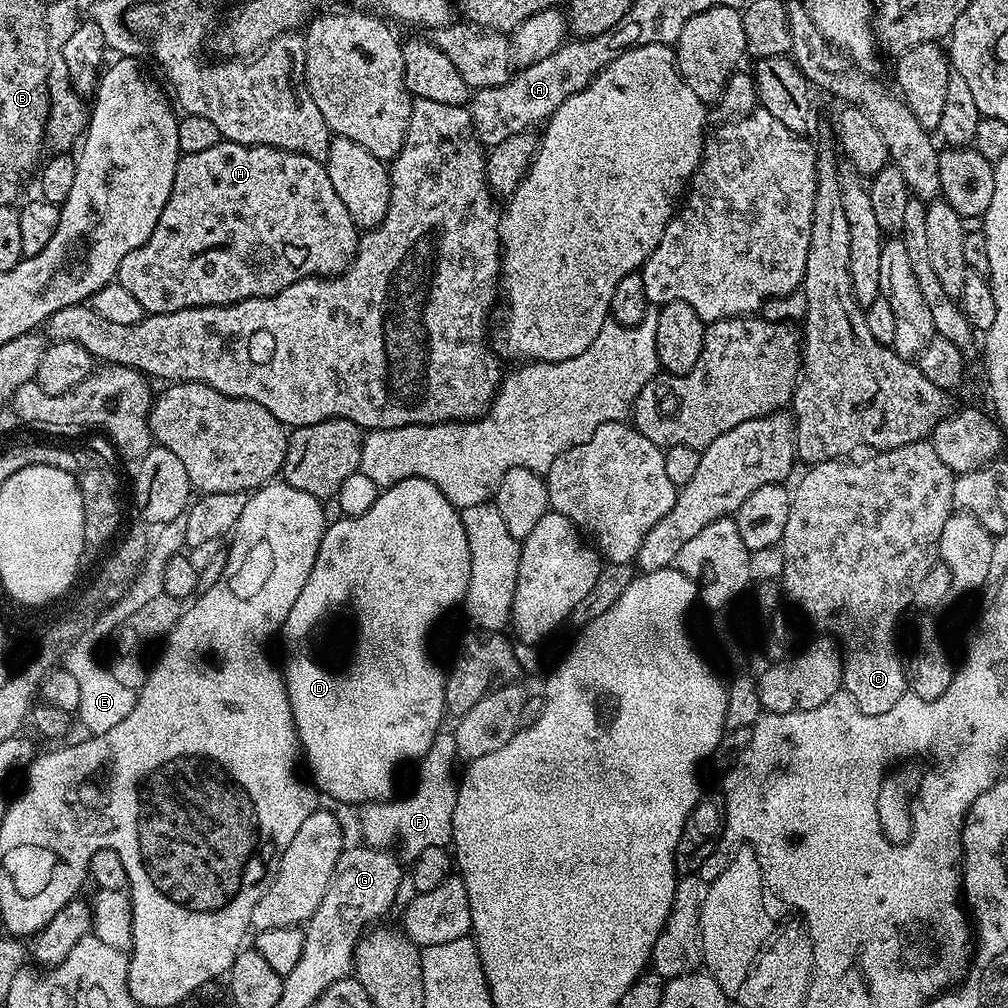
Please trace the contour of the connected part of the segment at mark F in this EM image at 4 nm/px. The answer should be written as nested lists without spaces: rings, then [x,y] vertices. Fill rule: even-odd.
[[[437,733],[420,760],[418,784],[406,798],[376,801],[360,809],[361,840],[367,847],[390,848],[397,838],[400,840],[401,855],[408,860],[415,859],[422,851],[431,847],[447,847],[452,840],[453,814],[460,789],[460,768],[457,756],[457,740],[453,733]]]

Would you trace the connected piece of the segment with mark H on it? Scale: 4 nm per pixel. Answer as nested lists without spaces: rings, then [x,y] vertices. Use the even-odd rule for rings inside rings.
[[[221,139],[221,141],[220,141],[220,143],[218,143],[218,144],[215,144],[215,145],[214,145],[214,146],[210,146],[210,150],[208,150],[208,154],[204,154],[204,164],[206,164],[206,160],[208,160],[208,156],[218,156],[218,182],[220,182],[220,184],[218,184],[218,190],[214,190],[214,188],[212,188],[212,184],[210,184],[210,186],[208,186],[208,188],[210,188],[210,190],[204,190],[204,192],[206,192],[206,194],[208,194],[208,192],[210,192],[210,194],[208,194],[208,196],[210,196],[210,198],[214,198],[214,196],[216,196],[216,194],[212,194],[212,192],[218,192],[218,196],[220,196],[220,192],[224,192],[224,194],[226,194],[226,196],[228,196],[228,198],[226,198],[226,202],[210,202],[210,206],[204,206],[204,218],[198,218],[198,222],[166,222],[166,220],[164,220],[164,219],[163,219],[163,218],[161,218],[161,216],[160,216],[160,217],[159,217],[159,218],[158,218],[158,226],[154,226],[154,230],[153,230],[153,231],[152,231],[152,233],[151,233],[151,234],[150,234],[150,238],[149,238],[149,239],[148,239],[148,240],[147,240],[147,241],[146,241],[146,242],[145,242],[145,243],[144,243],[144,244],[143,244],[143,245],[142,245],[142,246],[138,246],[138,250],[130,250],[130,254],[126,254],[126,258],[122,258],[122,266],[121,266],[121,267],[120,267],[120,270],[119,270],[119,273],[118,273],[118,281],[119,281],[119,284],[121,284],[121,285],[122,285],[122,286],[124,286],[124,287],[125,287],[125,288],[126,288],[126,290],[128,290],[128,291],[129,291],[129,292],[130,292],[130,294],[132,294],[132,295],[133,295],[133,296],[134,296],[134,299],[135,299],[135,301],[137,301],[137,302],[139,302],[139,301],[140,301],[140,300],[144,300],[144,302],[146,302],[146,306],[150,306],[150,314],[155,314],[155,313],[157,313],[157,312],[173,312],[173,311],[174,311],[174,310],[182,310],[182,309],[183,309],[183,308],[201,308],[201,307],[202,307],[202,306],[218,306],[218,305],[219,305],[219,304],[237,304],[237,303],[238,303],[238,302],[242,302],[242,301],[243,301],[243,300],[249,300],[249,299],[250,299],[250,298],[258,298],[258,297],[259,297],[259,296],[277,296],[277,295],[278,295],[278,293],[280,293],[280,292],[281,292],[281,291],[282,291],[282,290],[286,290],[286,286],[290,286],[290,285],[291,285],[291,284],[293,284],[293,283],[294,283],[294,282],[298,282],[298,281],[299,281],[299,280],[304,280],[304,279],[305,279],[305,278],[307,278],[307,277],[308,277],[308,276],[322,276],[322,277],[325,277],[325,278],[327,278],[327,277],[330,277],[330,276],[339,276],[339,275],[340,275],[340,273],[341,273],[341,272],[344,272],[344,271],[346,271],[346,270],[347,270],[347,268],[349,268],[349,266],[351,266],[351,264],[352,264],[352,260],[353,260],[353,258],[354,258],[354,257],[355,257],[355,256],[356,256],[356,248],[357,248],[357,247],[358,247],[358,245],[360,245],[360,238],[361,238],[361,233],[360,233],[360,232],[359,232],[359,231],[358,231],[358,229],[357,229],[357,227],[356,227],[356,223],[355,223],[355,222],[354,222],[354,218],[350,218],[350,210],[346,210],[346,202],[342,202],[342,199],[341,199],[341,198],[338,198],[338,193],[337,193],[337,191],[336,191],[336,190],[334,190],[334,185],[333,185],[333,183],[332,183],[332,181],[331,181],[331,180],[330,180],[330,174],[329,174],[329,173],[328,173],[328,170],[327,170],[327,167],[325,167],[325,165],[324,165],[324,164],[323,164],[323,163],[321,163],[321,161],[318,161],[318,160],[315,160],[315,159],[314,159],[314,158],[310,158],[310,157],[309,157],[309,156],[307,156],[307,155],[306,155],[306,154],[298,154],[298,153],[297,153],[297,152],[282,152],[282,151],[280,151],[280,149],[278,149],[278,148],[267,148],[267,147],[266,147],[266,146],[262,146],[262,145],[261,145],[261,144],[235,144],[235,143],[234,143],[234,142],[230,142],[230,141],[229,141],[229,140],[226,140],[226,139]],[[178,262],[180,262],[180,266],[184,266],[184,290],[182,290],[182,270],[180,270],[180,272],[178,272],[178,270],[176,270],[176,268],[172,268],[172,270],[166,270],[166,268],[162,268],[162,270],[160,270],[160,266],[166,266],[166,264],[168,264],[168,266],[170,266],[170,264],[172,264],[172,266],[178,266]]]

